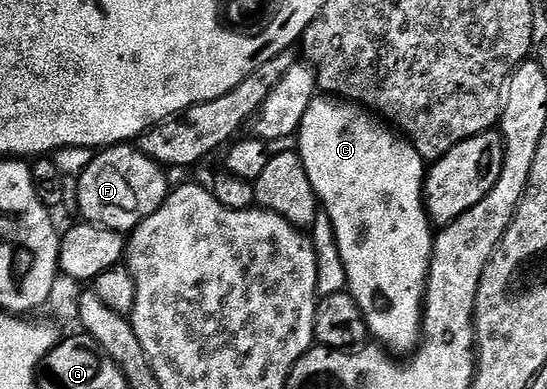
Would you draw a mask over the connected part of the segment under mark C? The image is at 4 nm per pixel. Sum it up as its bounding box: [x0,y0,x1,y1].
[299,96,435,356]

